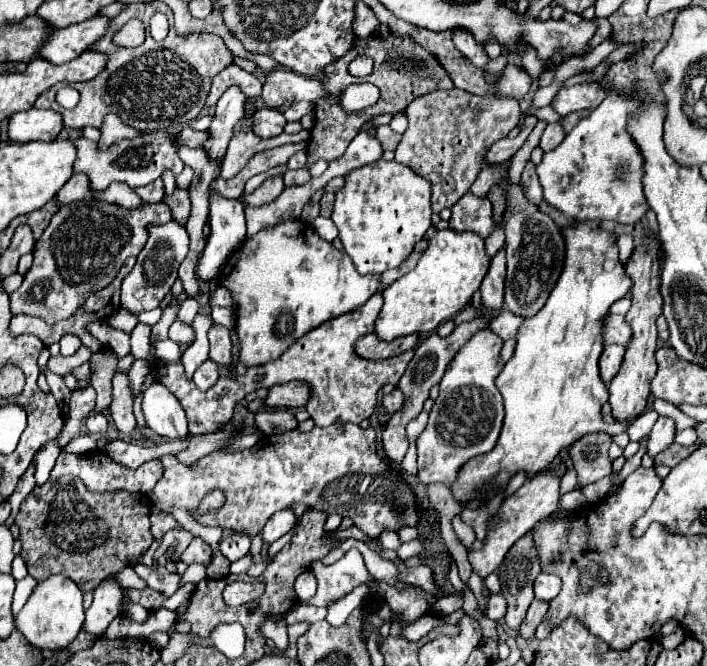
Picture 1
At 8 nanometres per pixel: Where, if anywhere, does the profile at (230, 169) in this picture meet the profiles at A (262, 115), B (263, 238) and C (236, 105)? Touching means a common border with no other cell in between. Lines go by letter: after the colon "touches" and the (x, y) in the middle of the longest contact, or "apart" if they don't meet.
A: touches (266, 138)
B: apart
C: touches (226, 149)

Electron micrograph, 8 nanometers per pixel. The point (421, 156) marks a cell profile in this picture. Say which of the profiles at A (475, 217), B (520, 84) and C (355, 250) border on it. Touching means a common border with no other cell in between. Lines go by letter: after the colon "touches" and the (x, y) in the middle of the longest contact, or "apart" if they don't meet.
A: touches (458, 199)
B: touches (507, 97)
C: touches (421, 177)

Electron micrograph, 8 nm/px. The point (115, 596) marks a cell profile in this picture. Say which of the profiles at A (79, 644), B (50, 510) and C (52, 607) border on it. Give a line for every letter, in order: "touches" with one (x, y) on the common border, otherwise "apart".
A: touches (89, 633)
B: touches (102, 579)
C: touches (84, 620)

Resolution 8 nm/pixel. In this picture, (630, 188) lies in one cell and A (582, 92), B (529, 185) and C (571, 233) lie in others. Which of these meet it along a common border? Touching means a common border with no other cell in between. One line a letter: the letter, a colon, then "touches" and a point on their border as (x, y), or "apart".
A: touches (600, 103)
B: touches (539, 182)
C: touches (588, 220)

